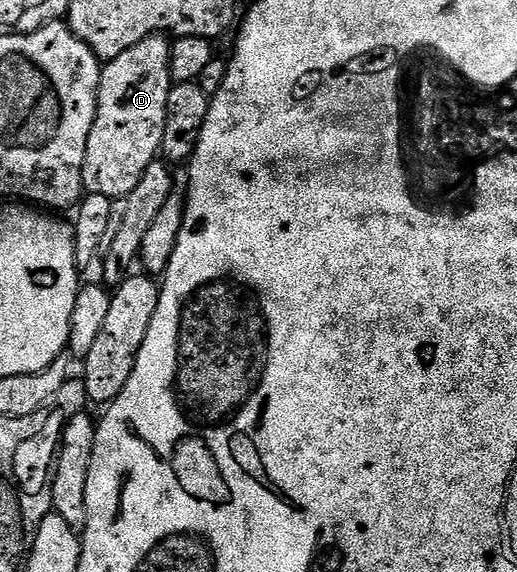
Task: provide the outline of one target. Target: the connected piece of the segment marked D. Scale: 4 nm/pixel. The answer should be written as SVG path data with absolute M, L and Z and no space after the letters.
M156 34L129 46L125 54L106 61L99 73L97 114L89 142L85 146L83 186L87 192L105 194L105 198L122 200L141 182L145 166L160 155L163 147L165 114L171 89L171 40Z

